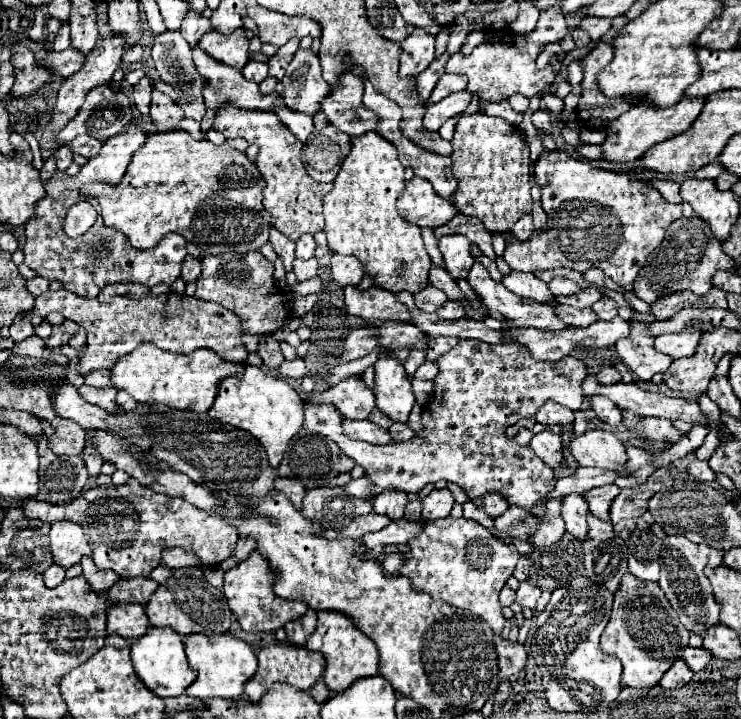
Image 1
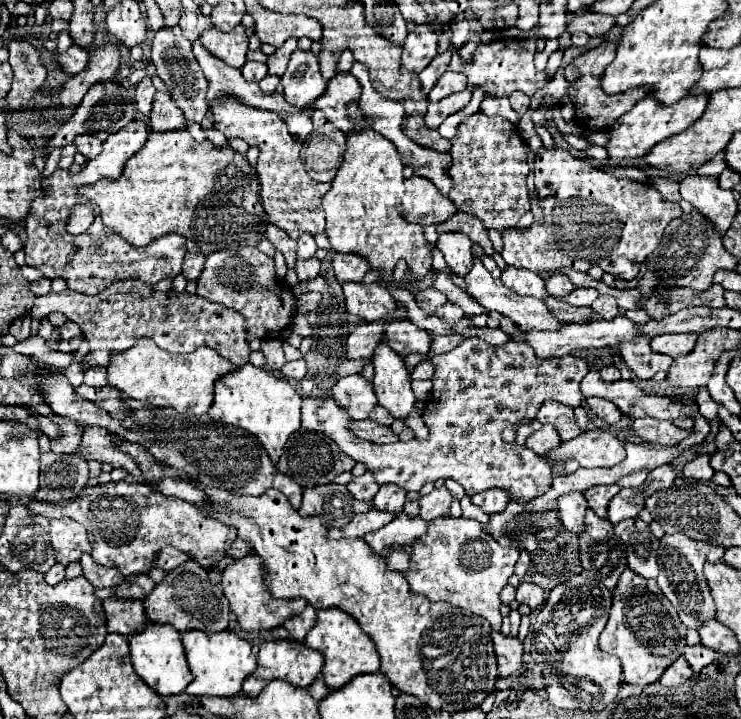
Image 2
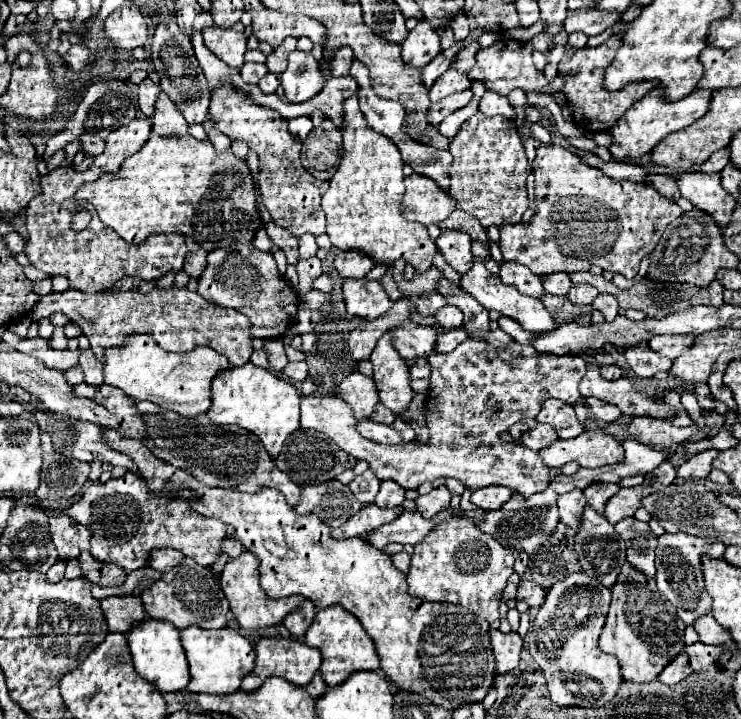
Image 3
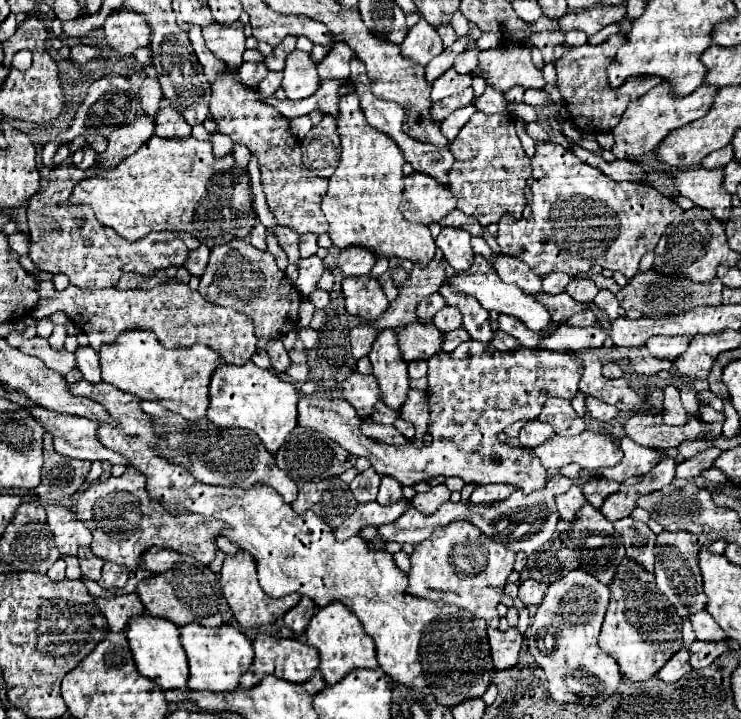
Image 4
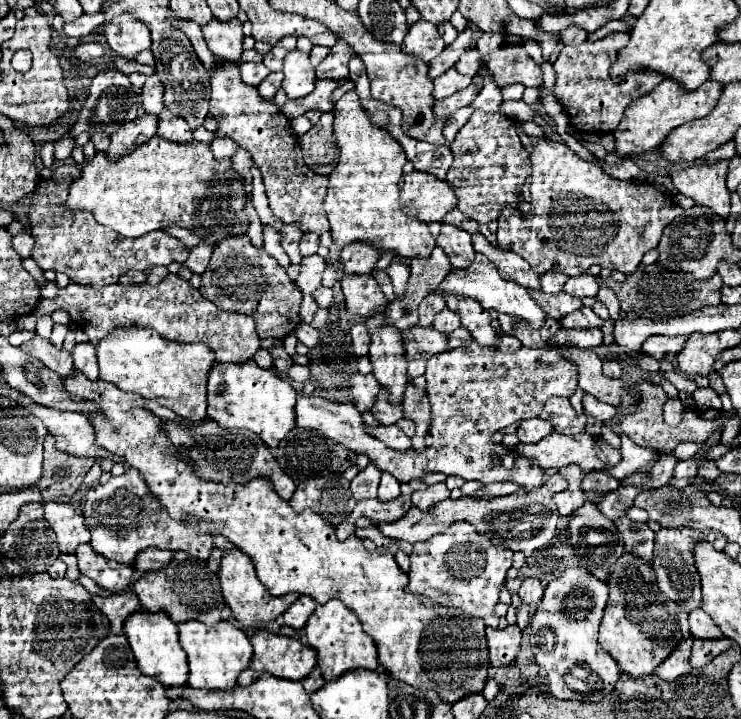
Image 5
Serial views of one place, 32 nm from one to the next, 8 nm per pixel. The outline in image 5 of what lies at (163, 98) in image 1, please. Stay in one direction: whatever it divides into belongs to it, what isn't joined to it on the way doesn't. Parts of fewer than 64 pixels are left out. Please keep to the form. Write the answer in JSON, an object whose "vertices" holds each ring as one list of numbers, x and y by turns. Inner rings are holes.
{"vertices":[[164,106,164,112,158,114,158,136,168,138,168,140,176,140,176,142,186,142,192,140,192,128,188,126,188,122,172,112,168,112,168,108]]}

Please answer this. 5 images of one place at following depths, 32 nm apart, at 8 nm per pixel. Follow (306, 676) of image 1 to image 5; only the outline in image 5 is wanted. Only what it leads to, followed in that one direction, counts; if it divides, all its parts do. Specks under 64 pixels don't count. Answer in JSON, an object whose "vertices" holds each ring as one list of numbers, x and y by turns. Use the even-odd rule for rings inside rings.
{"vertices":[[256,632,252,636,252,646,254,646,254,656,252,656,252,662,250,662,250,668,246,672,240,674,238,678,238,684,240,686,246,686,246,684,252,684,252,680,260,678,262,674,272,674,272,676,278,676,278,678,286,678,286,680,294,680,294,682,300,682,304,680,306,676,310,676,310,672,314,670,314,666,318,664,318,656,316,656,316,650,296,638,286,638,286,636,276,636,276,634,270,634,270,632]]}

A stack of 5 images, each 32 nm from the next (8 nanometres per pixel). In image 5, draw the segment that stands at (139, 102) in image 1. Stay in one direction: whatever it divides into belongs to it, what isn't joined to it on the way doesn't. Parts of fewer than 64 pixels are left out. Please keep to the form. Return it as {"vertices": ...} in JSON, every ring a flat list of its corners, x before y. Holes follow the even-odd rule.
{"vertices":[[158,74,146,78,142,92,140,92,140,98,142,98,142,108,148,114,160,114,162,112,162,108,164,108,164,88,162,88,162,82,158,80]]}

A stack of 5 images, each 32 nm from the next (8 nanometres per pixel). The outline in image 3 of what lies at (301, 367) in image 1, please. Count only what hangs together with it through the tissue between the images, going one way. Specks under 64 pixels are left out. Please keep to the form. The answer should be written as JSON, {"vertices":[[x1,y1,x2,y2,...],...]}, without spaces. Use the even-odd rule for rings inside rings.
{"vertices":[[306,361,289,362,283,370,283,373,293,380,303,382,308,376,308,366]]}

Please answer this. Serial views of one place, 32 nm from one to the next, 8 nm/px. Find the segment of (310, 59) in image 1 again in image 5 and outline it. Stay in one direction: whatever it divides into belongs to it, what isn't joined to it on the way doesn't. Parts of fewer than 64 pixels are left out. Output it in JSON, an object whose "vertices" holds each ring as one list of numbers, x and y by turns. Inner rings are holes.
{"vertices":[[298,50,290,52,284,58,284,80,282,88,288,98,304,98,312,92,316,82,316,70,310,64,308,54,302,54]]}

